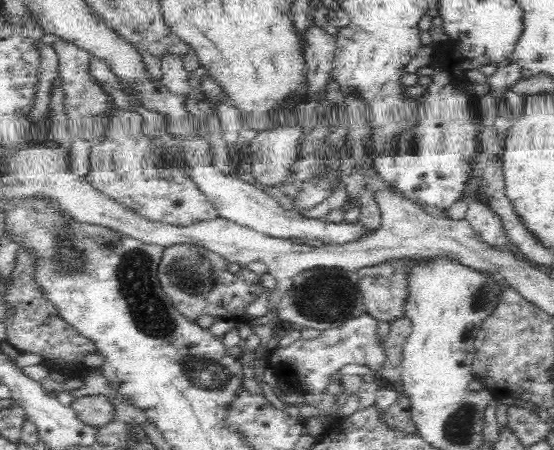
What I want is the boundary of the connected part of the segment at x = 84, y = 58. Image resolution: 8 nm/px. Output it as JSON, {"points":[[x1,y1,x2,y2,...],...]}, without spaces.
{"points":[[58,37,52,44,58,57,58,71,61,77,61,89,64,91,63,112,67,116,67,132,71,138,70,167,77,175,86,178,90,172,90,151,92,147,104,142,108,119,119,109,113,104,113,99,98,84,90,74,90,59,88,51]]}

